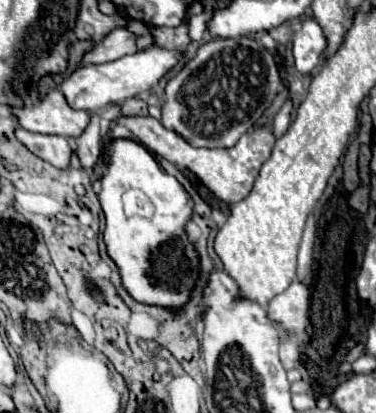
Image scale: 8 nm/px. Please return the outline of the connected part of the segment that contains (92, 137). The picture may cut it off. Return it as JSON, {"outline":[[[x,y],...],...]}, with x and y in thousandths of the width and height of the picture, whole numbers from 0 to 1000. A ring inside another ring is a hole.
{"outline":[[[245,271],[245,291],[234,300],[234,310],[197,334],[202,344],[202,378],[213,383],[213,397],[223,407],[245,407],[266,378],[266,281],[255,271]]]}

